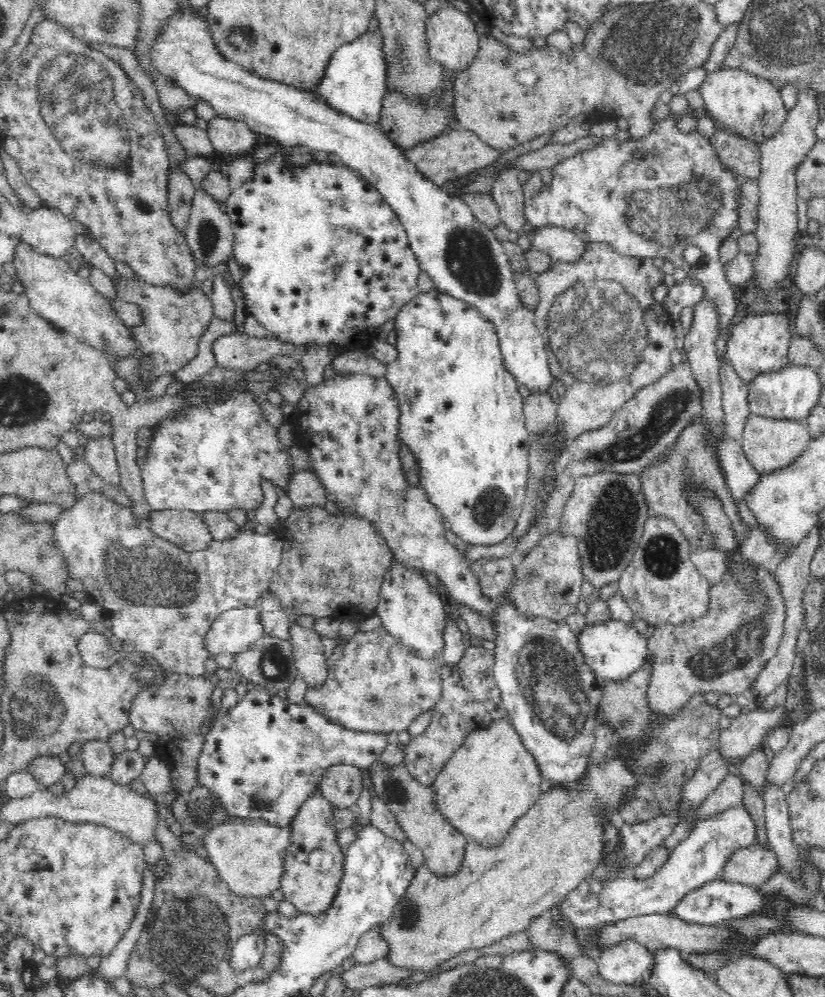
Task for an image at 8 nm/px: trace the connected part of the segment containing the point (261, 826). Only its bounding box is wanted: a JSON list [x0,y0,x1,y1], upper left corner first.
[202,820,289,897]

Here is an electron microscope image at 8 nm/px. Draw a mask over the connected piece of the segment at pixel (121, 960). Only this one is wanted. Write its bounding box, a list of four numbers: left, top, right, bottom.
[96,865,155,981]

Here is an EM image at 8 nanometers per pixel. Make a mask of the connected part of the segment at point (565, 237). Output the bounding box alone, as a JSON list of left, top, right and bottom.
[532,227,586,263]

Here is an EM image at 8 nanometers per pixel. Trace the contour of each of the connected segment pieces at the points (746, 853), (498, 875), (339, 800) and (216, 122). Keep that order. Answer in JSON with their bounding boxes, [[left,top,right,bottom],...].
[[720,843,777,888],[381,735,650,972],[318,764,363,808],[207,116,258,156]]

